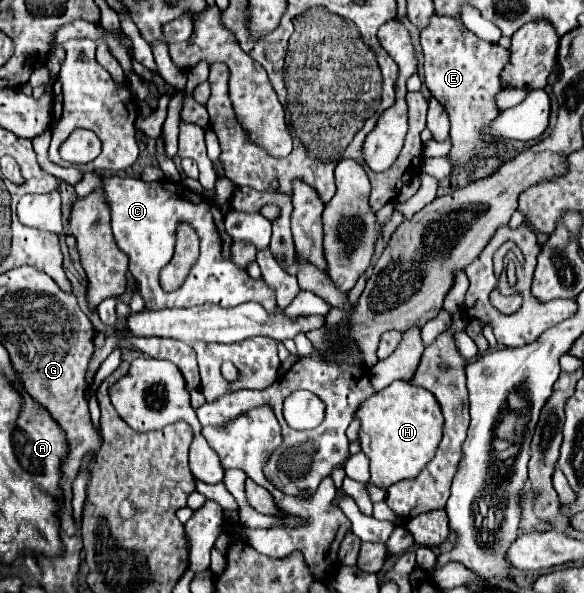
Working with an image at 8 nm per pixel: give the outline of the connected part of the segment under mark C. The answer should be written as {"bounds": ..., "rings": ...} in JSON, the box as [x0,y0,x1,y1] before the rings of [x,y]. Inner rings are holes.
{"bounds":[103,178,277,314],"rings":[[[103,178],[105,198],[111,202],[111,228],[119,250],[129,256],[129,270],[137,280],[139,294],[145,302],[145,310],[157,310],[161,306],[199,306],[199,304],[217,304],[217,306],[237,306],[239,302],[257,302],[271,314],[277,312],[273,292],[265,286],[263,280],[253,280],[247,272],[239,270],[231,258],[231,236],[225,232],[223,212],[205,196],[189,190],[179,182],[159,180],[145,182],[141,178]],[[179,220],[189,220],[199,232],[201,256],[199,262],[191,268],[183,286],[165,292],[159,286],[159,272],[165,268],[173,256],[175,248],[175,228]]]}

